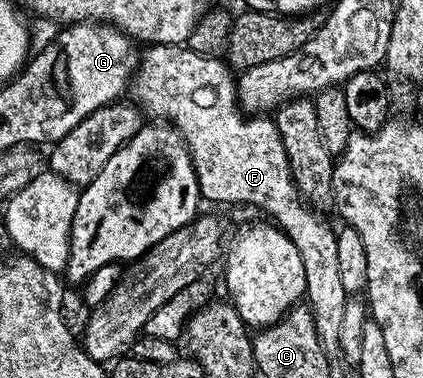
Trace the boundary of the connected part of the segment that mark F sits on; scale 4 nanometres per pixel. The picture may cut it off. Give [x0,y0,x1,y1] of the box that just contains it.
[130,44,350,356]

